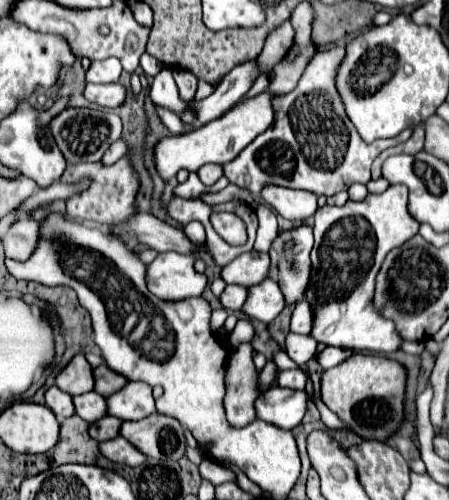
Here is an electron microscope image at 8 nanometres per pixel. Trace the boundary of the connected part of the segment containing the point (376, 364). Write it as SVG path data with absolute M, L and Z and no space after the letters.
M353 352L339 366L321 374L321 400L365 440L387 440L395 434L401 424L403 394L405 368L383 356Z

